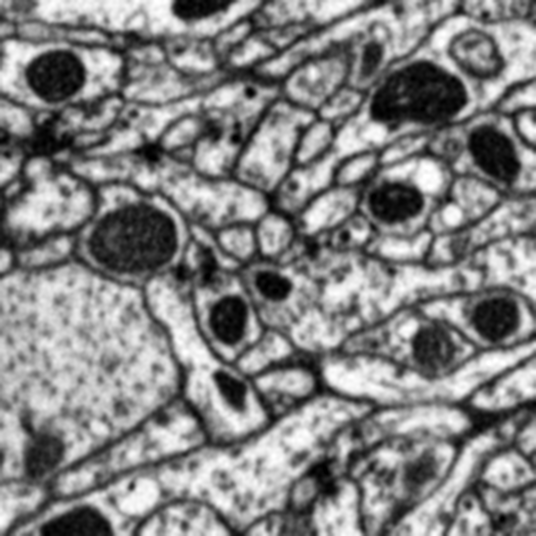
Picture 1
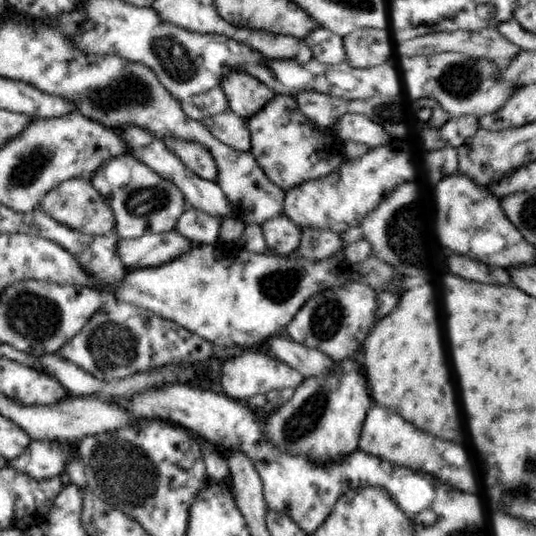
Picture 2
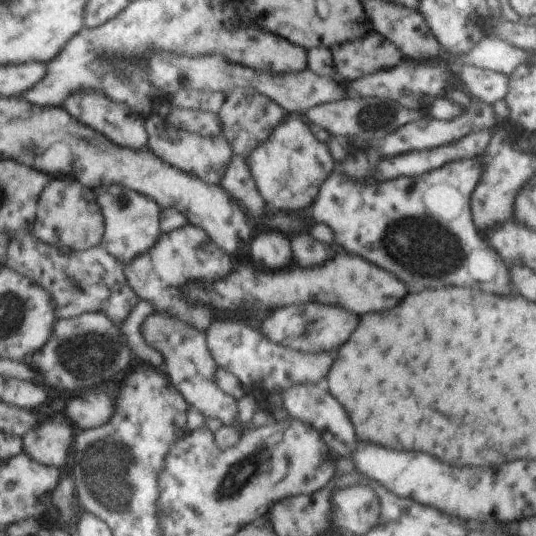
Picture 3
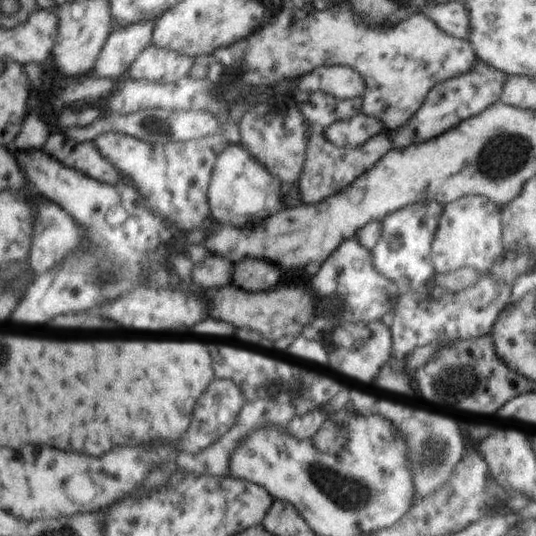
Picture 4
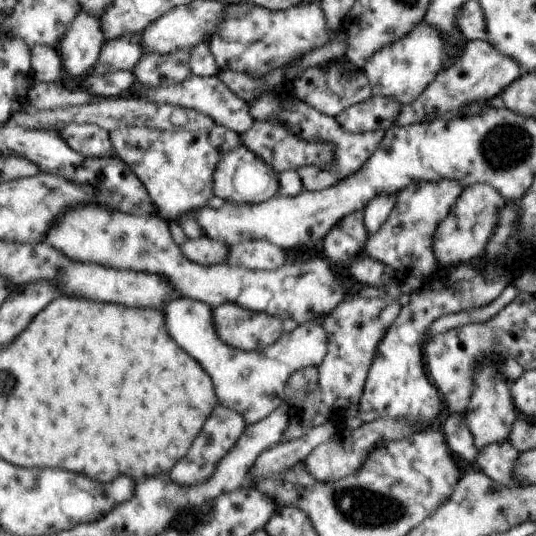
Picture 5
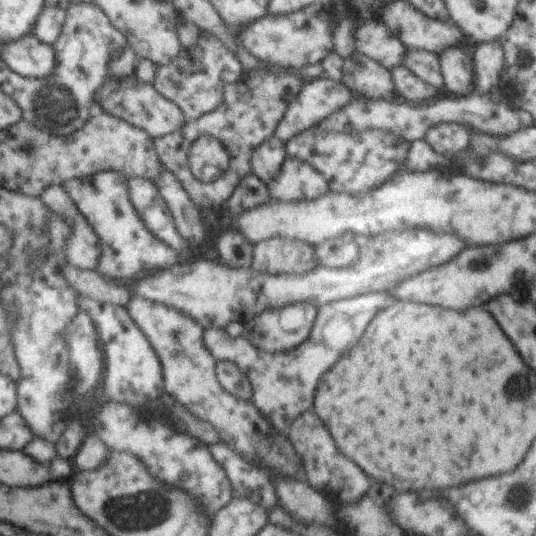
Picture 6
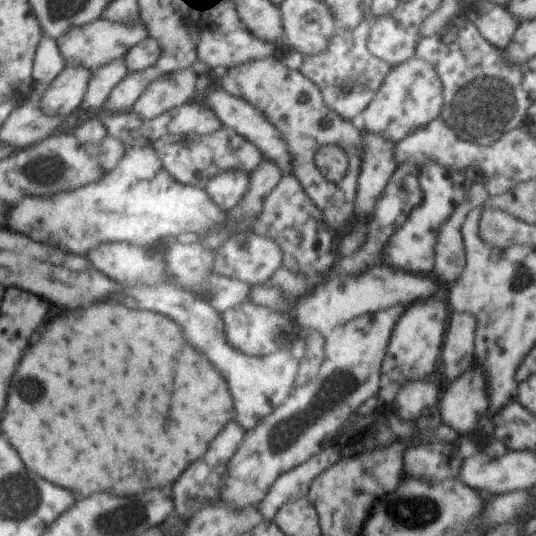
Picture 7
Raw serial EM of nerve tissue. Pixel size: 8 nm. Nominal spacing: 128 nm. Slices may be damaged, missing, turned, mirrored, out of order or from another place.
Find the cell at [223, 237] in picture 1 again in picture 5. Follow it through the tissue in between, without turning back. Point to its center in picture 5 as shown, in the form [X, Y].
[207, 252]

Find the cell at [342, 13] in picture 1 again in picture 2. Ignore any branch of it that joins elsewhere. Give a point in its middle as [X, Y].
[241, 4]

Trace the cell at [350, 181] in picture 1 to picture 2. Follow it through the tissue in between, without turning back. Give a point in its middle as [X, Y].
[201, 162]

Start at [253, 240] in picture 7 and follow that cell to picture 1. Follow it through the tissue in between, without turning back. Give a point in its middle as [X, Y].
[275, 232]

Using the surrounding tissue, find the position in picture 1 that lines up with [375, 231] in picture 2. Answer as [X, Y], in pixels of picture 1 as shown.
[181, 236]

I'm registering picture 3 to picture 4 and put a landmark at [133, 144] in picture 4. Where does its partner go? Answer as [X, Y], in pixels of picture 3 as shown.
[400, 132]

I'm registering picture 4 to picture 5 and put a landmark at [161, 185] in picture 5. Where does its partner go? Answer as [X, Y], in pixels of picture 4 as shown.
[158, 203]

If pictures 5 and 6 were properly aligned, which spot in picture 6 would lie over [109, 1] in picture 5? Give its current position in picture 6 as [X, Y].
[426, 1]

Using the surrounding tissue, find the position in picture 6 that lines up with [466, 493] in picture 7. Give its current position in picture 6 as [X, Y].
[69, 493]

